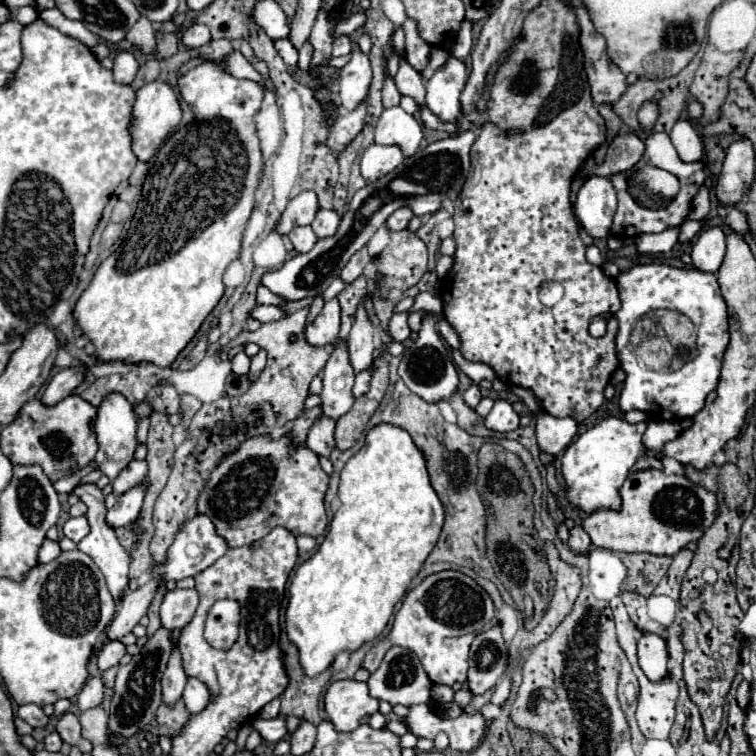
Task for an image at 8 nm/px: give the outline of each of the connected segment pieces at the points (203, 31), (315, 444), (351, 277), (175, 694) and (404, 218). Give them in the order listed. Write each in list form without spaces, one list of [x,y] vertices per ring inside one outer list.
[[[192,24],[190,28],[186,28],[186,32],[182,34],[180,40],[188,48],[200,48],[210,42],[210,30],[204,24]]]
[[[322,414],[318,422],[314,422],[314,426],[310,428],[306,446],[320,456],[328,456],[334,448],[334,424],[336,422],[332,418],[326,418],[326,414]]]
[[[364,246],[362,250],[358,250],[352,258],[350,258],[350,262],[342,268],[342,274],[340,274],[340,278],[344,280],[344,282],[354,282],[360,274],[362,274],[362,270],[364,270],[364,266],[368,264],[372,260],[372,256],[368,254],[368,248]]]
[[[174,648],[172,656],[168,660],[168,668],[162,676],[162,698],[164,698],[166,706],[174,706],[182,698],[186,680],[188,680],[188,676],[182,668],[182,658],[178,654],[178,648]]]
[[[404,206],[404,208],[398,208],[398,210],[396,210],[388,220],[386,220],[386,226],[388,226],[390,232],[404,230],[404,228],[408,226],[408,222],[410,222],[412,216],[414,216],[412,210],[406,210],[406,206]]]

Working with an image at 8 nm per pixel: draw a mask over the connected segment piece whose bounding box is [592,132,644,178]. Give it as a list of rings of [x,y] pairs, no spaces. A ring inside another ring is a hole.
[[[622,132],[608,146],[604,164],[600,164],[598,170],[592,170],[592,174],[610,178],[614,174],[628,172],[630,168],[634,168],[638,164],[642,154],[644,154],[644,142],[632,132]]]

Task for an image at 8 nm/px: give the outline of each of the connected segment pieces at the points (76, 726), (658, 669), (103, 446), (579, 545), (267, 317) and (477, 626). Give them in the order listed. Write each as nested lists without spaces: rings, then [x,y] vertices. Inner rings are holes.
[[[72,712],[64,714],[64,716],[57,721],[56,732],[60,734],[60,738],[62,738],[64,742],[68,742],[68,744],[80,748],[80,752],[86,752],[86,754],[92,752],[92,742],[88,742],[88,740],[84,740],[84,738],[80,736],[80,722],[78,722],[78,716],[76,716],[76,714],[72,714]]]
[[[642,634],[638,642],[638,662],[650,682],[660,682],[668,676],[666,642],[656,634]]]
[[[108,392],[100,406],[96,408],[96,420],[94,420],[94,432],[98,438],[98,452],[96,452],[96,464],[98,468],[110,478],[114,480],[118,476],[118,472],[122,468],[128,466],[128,462],[134,458],[134,450],[138,446],[136,440],[136,414],[134,414],[134,406],[124,398],[124,394],[120,392]]]
[[[574,526],[574,528],[570,530],[568,546],[570,546],[572,554],[576,554],[576,556],[584,556],[584,554],[588,554],[590,544],[592,544],[592,542],[590,542],[588,534],[582,530],[582,526]]]
[[[256,306],[250,316],[260,322],[274,322],[278,318],[286,318],[288,314],[280,306]]]
[[[454,570],[432,574],[406,594],[400,610],[396,612],[390,634],[370,648],[364,658],[364,668],[370,674],[376,672],[388,648],[402,646],[420,658],[426,674],[434,684],[452,686],[454,682],[466,682],[470,642],[476,634],[496,624],[494,612],[494,604],[486,590],[466,574]]]

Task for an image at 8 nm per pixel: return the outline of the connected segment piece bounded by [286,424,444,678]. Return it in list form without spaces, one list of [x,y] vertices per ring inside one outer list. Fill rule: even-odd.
[[[378,424],[374,426],[368,434],[366,434],[366,442],[364,446],[346,462],[346,466],[342,468],[340,472],[340,486],[338,486],[338,498],[340,498],[340,508],[336,510],[332,522],[330,522],[330,532],[326,534],[326,540],[320,544],[320,548],[296,570],[292,582],[290,582],[290,596],[288,596],[288,608],[286,608],[286,634],[288,634],[288,640],[292,644],[296,644],[298,648],[298,654],[300,654],[300,666],[304,670],[306,676],[314,678],[318,674],[322,674],[326,668],[332,666],[334,658],[340,654],[340,652],[356,652],[358,648],[362,648],[366,642],[372,642],[380,636],[380,632],[386,628],[392,612],[394,612],[394,604],[398,600],[402,600],[402,596],[406,594],[408,590],[408,584],[412,582],[412,578],[420,572],[426,556],[432,552],[438,536],[440,536],[440,530],[442,530],[442,524],[444,524],[444,508],[430,484],[430,478],[428,478],[428,470],[426,470],[426,460],[422,456],[422,452],[414,446],[410,434],[398,426],[390,426],[390,424]]]

